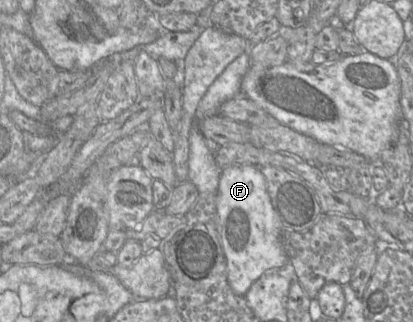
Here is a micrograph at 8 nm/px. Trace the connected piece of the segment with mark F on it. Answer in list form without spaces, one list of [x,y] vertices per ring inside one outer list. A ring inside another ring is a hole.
[[[251,164],[231,165],[222,169],[216,196],[217,228],[226,258],[228,283],[233,292],[245,296],[250,286],[264,273],[289,263],[282,241],[281,220],[267,192],[266,180],[260,167]]]

